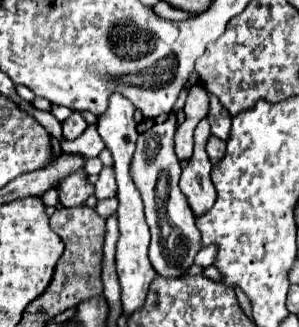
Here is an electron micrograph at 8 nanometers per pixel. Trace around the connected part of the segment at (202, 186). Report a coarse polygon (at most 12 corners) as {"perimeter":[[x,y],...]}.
{"perimeter":[[202,119],[194,131],[198,149],[180,177],[194,215],[216,201],[206,155],[210,125]]}

